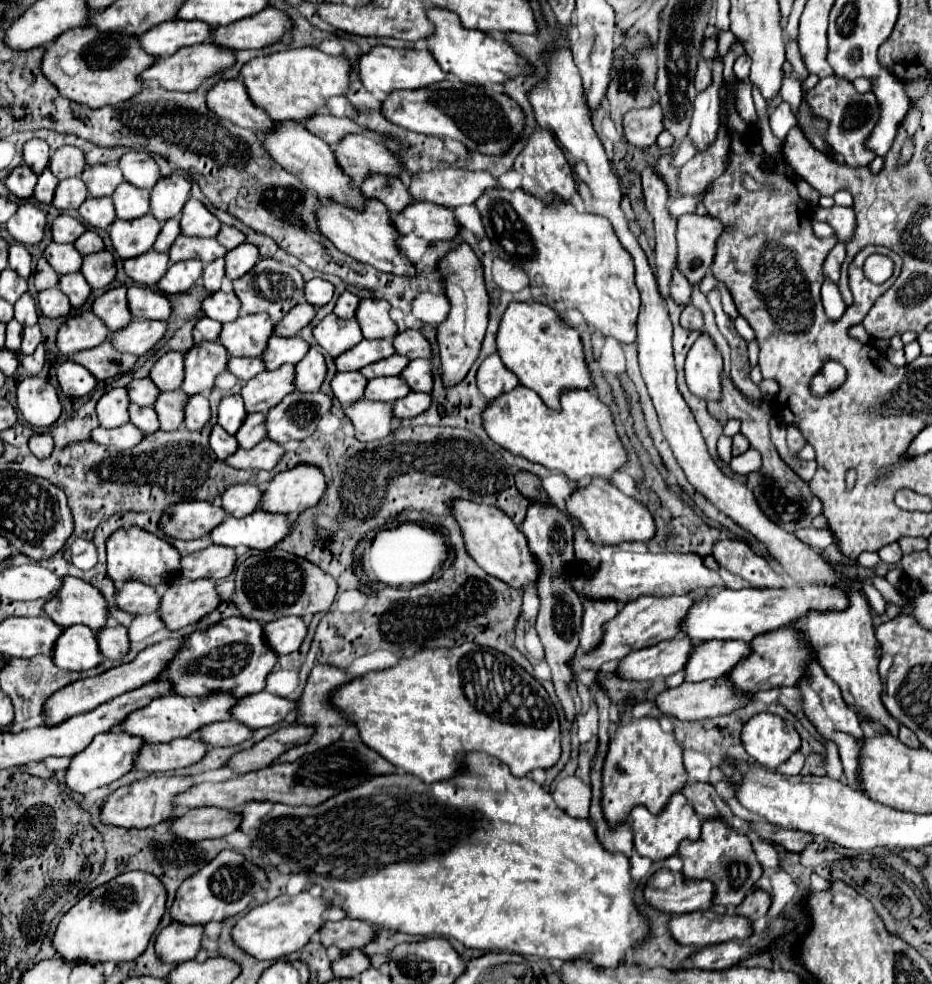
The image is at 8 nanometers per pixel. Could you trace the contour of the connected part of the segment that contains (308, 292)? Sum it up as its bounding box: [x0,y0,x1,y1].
[305,278,333,306]

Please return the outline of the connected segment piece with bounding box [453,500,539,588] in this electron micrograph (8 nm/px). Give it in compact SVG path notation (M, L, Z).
M457 500L453 506L453 516L461 526L467 552L487 574L507 582L513 588L525 588L527 584L535 586L535 580L539 578L539 564L535 564L535 556L531 556L527 548L527 538L505 512L495 506Z

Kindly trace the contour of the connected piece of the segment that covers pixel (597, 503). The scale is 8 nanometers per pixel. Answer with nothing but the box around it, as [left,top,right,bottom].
[567,478,655,546]

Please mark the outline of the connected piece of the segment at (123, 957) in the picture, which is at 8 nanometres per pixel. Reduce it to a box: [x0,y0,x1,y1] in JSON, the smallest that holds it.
[53,872,167,962]

